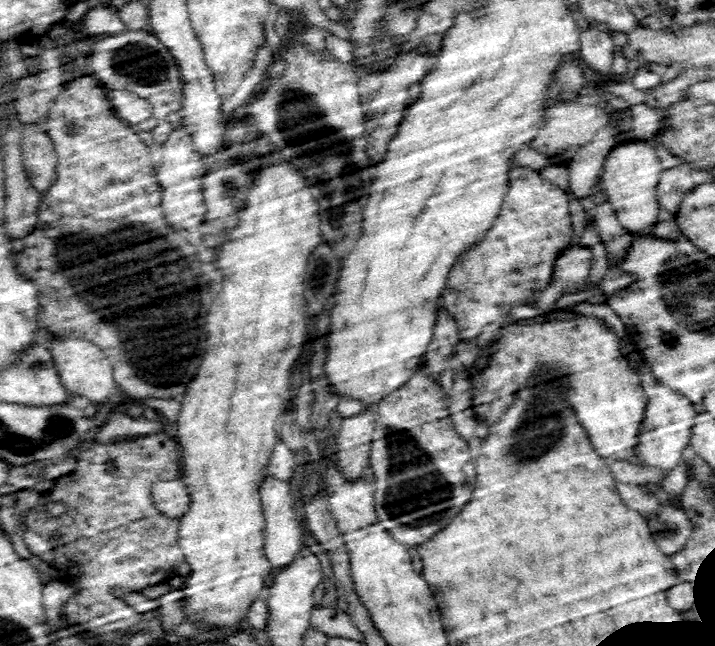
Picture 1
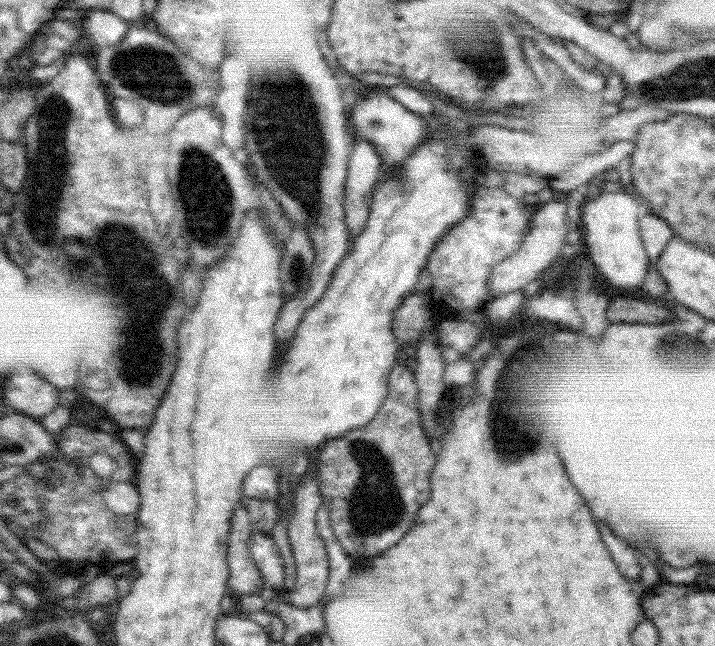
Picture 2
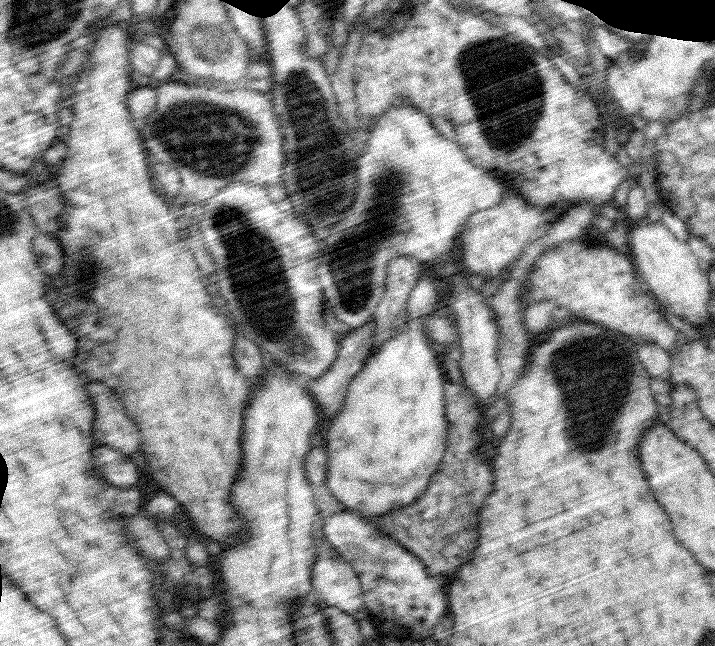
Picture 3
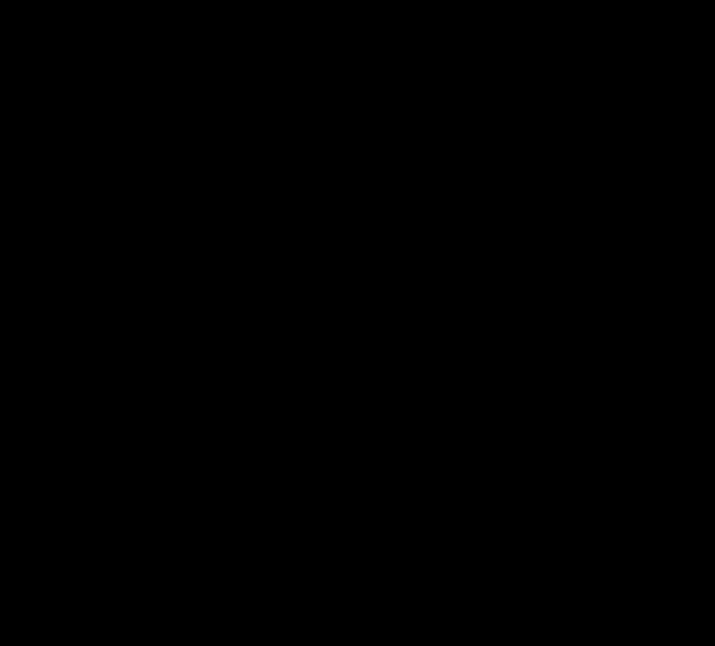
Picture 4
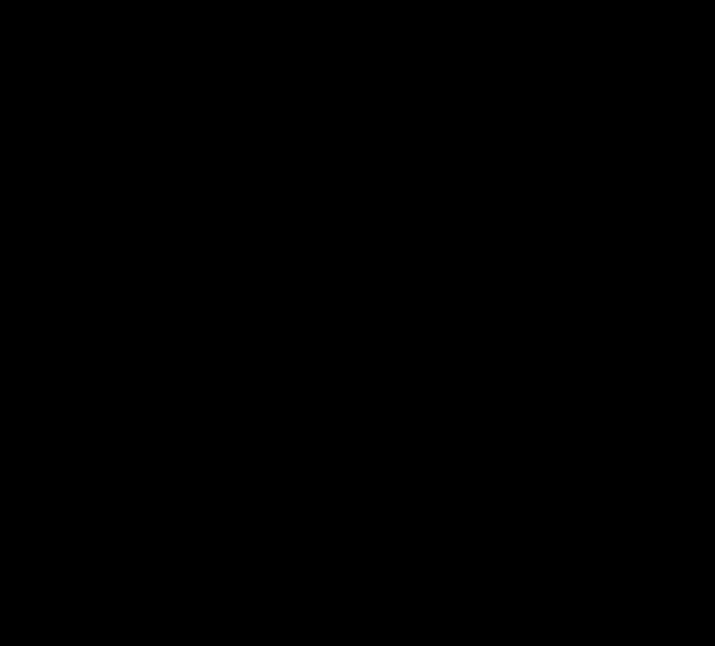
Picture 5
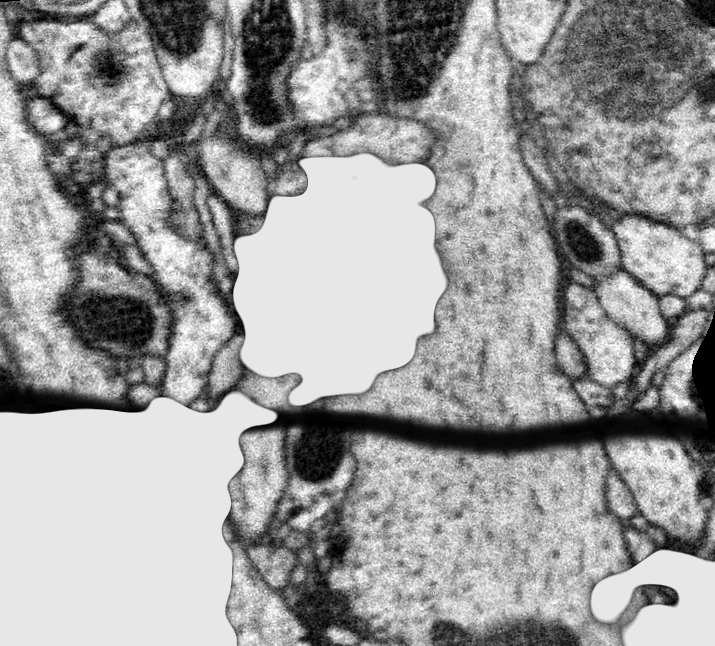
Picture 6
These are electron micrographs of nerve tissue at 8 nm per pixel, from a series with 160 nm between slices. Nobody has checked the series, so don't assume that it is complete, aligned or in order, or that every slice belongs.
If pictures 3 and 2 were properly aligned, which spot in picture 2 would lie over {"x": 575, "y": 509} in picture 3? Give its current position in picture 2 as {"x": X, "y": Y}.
{"x": 502, "y": 488}

